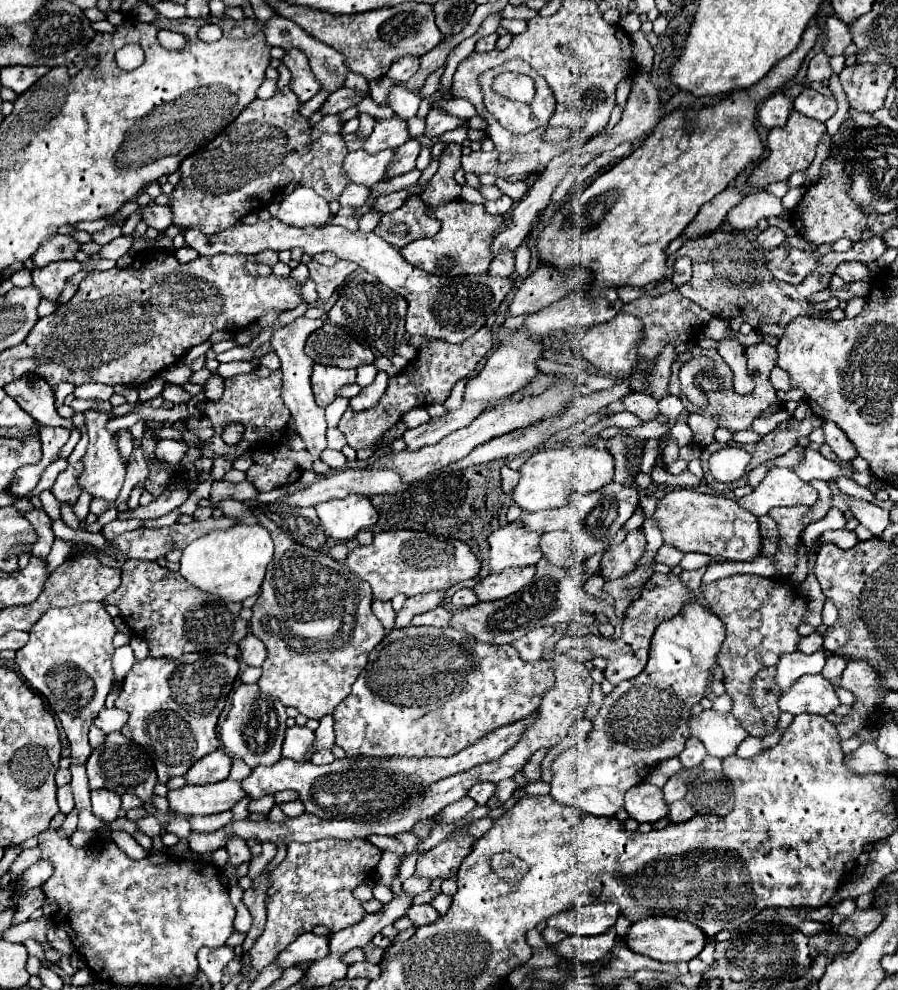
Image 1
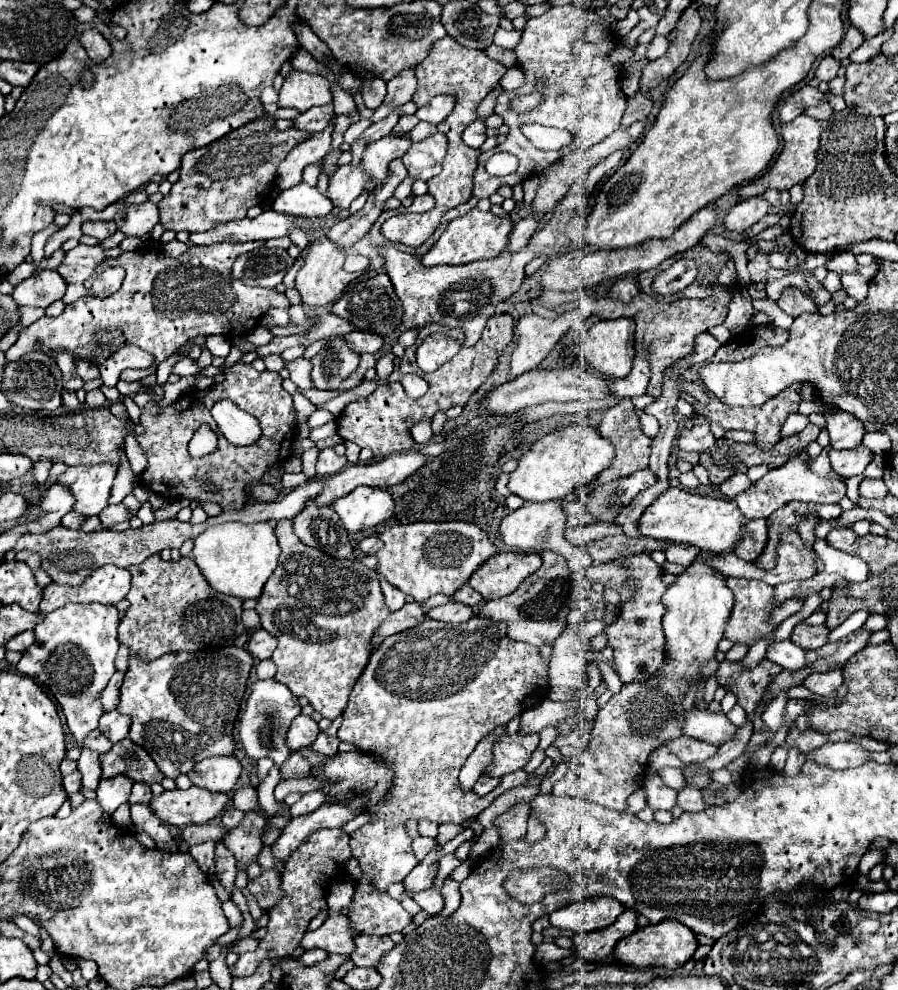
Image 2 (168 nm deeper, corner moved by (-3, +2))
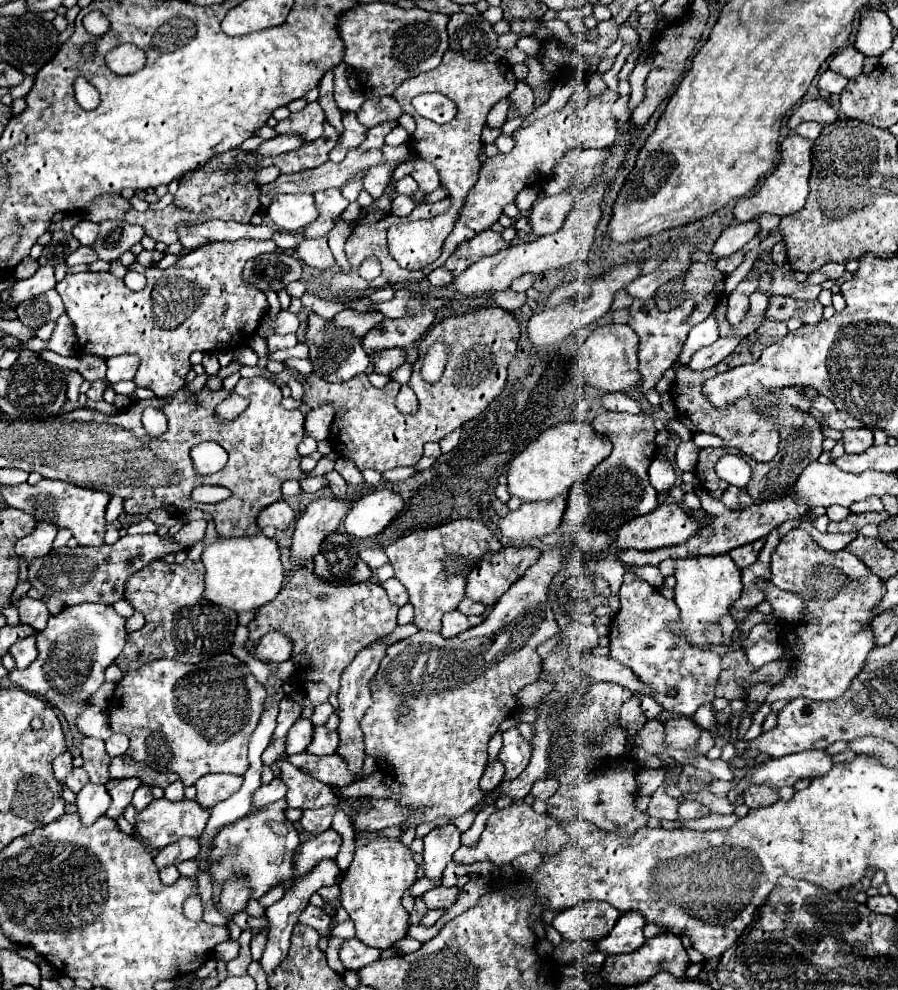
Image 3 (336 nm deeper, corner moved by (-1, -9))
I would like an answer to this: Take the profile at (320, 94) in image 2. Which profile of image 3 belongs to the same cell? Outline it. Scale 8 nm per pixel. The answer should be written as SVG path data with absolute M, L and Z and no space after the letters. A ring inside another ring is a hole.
M308 102L304 110L290 114L286 120L280 120L276 124L278 134L288 134L288 132L300 132L306 142L316 140L322 136L322 128L326 122L326 114L318 102Z

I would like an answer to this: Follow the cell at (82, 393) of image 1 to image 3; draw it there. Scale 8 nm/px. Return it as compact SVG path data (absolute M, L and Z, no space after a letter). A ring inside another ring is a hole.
M132 354L108 358L106 360L106 366L108 366L106 378L108 378L108 382L116 384L116 382L122 382L122 380L132 380L136 370L138 370L138 364L140 364L140 358L132 356Z

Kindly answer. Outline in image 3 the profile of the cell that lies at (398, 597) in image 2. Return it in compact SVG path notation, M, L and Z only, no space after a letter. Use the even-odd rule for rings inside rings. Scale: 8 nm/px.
M390 578L390 580L386 580L386 582L382 584L382 588L386 590L386 594L388 594L388 598L392 600L392 604L396 604L396 606L408 604L408 592L406 592L406 588L404 588L398 580Z

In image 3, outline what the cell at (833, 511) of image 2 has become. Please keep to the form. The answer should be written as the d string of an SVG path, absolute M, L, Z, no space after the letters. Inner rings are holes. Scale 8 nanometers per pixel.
M830 506L826 510L826 516L830 518L830 522L842 522L842 520L848 518L848 514L850 514L850 510L842 508L842 506Z

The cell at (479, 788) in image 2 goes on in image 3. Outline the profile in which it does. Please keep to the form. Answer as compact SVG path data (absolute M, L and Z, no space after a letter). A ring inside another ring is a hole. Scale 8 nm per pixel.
M500 762L488 764L486 770L484 770L484 776L482 776L482 780L480 780L480 790L482 790L484 794L496 790L498 784L502 782L502 776L504 776L504 766L502 766Z

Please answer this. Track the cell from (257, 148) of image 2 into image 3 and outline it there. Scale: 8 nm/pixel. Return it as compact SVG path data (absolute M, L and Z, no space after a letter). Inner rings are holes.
M324 124L324 134L314 140L312 144L304 144L300 150L286 152L280 156L260 156L258 152L246 152L242 148L228 150L224 154L218 154L210 158L202 168L190 170L180 178L180 188L174 196L174 204L168 208L154 212L136 212L128 200L122 196L104 194L100 200L96 200L92 206L84 210L84 218L90 222L104 222L104 220L124 220L128 224L140 224L150 238L156 242L172 244L178 242L178 226L186 224L204 224L206 220L218 218L218 220L234 220L234 222L250 222L250 218L260 210L260 186L256 182L256 170L276 166L280 172L300 172L306 168L316 168L328 160L328 152L334 148L338 140L338 132L332 124Z

